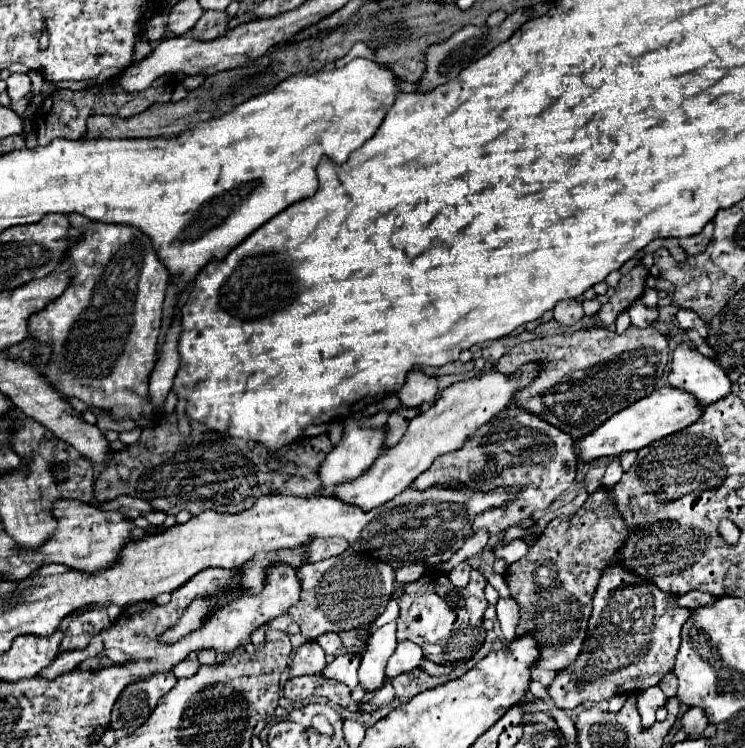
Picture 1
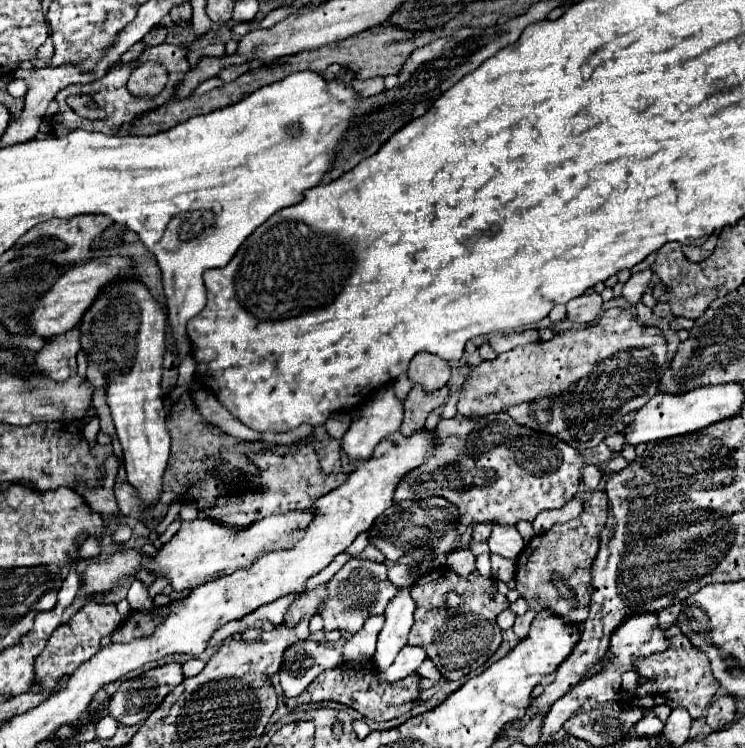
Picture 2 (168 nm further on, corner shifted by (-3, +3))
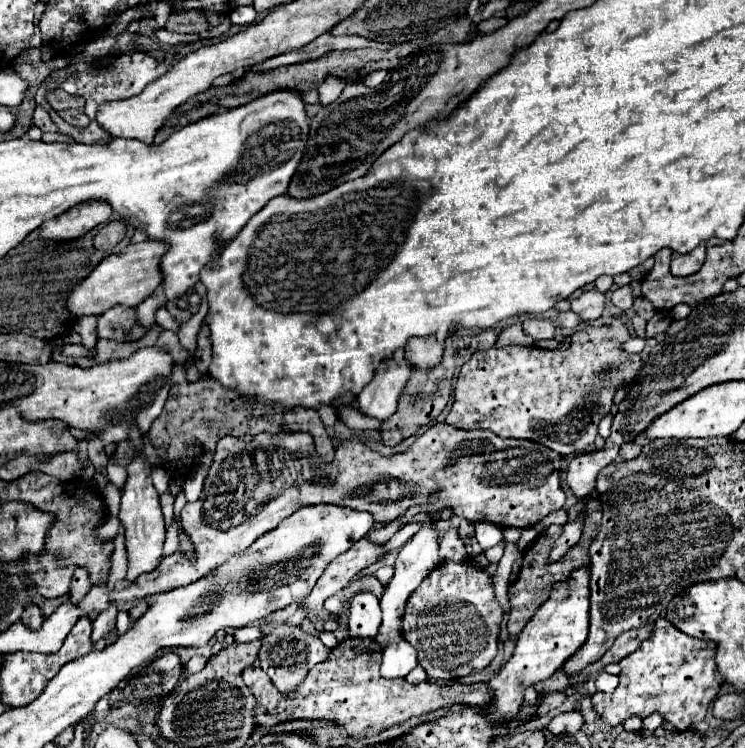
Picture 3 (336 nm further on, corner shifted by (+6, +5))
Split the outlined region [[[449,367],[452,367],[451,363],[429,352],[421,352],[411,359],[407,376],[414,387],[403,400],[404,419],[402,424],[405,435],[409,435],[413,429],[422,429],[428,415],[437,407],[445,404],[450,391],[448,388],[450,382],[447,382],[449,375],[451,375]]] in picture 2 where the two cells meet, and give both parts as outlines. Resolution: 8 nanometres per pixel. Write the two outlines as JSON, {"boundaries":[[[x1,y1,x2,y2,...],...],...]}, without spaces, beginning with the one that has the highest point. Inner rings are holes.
{"boundaries":[[[421,352,411,359,407,376,413,386,420,386,423,391,430,393,449,385,450,382,447,382,449,375,451,375,449,367,452,367,451,363,439,356,429,352]],[[448,385,430,393,423,391,420,386,414,386,403,400,403,433,409,435,413,429,422,429,428,415,445,404,449,391]]]}

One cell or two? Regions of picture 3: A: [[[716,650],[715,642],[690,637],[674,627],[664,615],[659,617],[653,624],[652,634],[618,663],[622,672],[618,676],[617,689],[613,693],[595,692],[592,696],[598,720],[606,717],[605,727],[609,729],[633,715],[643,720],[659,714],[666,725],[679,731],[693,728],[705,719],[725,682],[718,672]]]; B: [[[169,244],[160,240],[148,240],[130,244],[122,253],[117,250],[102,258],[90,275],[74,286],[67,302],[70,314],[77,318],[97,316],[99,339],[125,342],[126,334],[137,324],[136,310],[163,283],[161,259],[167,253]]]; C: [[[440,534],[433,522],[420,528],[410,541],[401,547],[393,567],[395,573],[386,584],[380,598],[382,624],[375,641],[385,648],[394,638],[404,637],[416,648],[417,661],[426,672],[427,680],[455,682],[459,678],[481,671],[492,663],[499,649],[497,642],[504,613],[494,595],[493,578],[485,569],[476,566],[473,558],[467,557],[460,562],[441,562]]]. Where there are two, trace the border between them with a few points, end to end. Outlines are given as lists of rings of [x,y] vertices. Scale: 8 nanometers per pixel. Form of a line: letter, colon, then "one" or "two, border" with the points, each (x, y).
A: one
B: two, border (134, 308), (128, 305), (117, 304), (107, 308), (97, 316)
C: two, border (441, 563), (409, 595), (401, 617), (401, 636)

